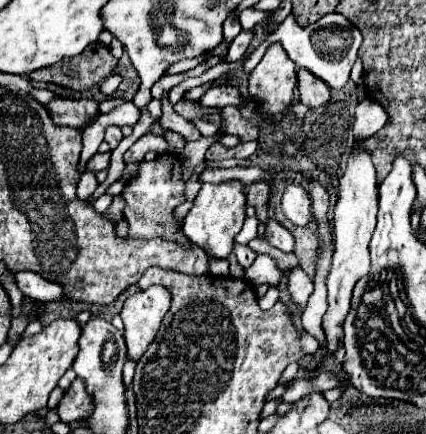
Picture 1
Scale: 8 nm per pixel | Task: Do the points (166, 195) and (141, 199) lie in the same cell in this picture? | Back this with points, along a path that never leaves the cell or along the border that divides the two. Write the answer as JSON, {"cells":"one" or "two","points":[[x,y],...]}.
{"cells":"one","points":[[154,192]]}

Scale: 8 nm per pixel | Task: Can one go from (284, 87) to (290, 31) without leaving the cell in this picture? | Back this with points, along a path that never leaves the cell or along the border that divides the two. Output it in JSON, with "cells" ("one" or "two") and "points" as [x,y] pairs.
{"cells":"two","points":[[250,74],[258,66],[266,50],[275,43],[282,45],[286,54],[294,61],[295,67],[298,69]]}

